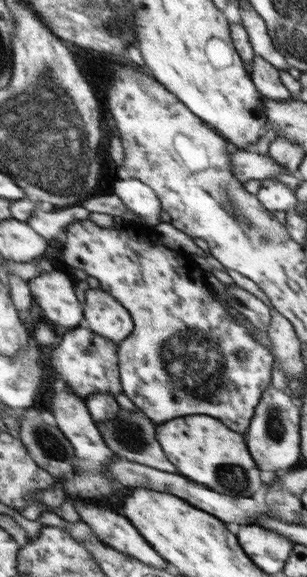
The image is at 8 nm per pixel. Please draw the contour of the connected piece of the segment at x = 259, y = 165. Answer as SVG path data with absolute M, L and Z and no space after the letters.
M237 151L237 173L234 173L242 181L248 182L250 179L275 180L281 174L289 174L287 170L279 166L275 160L267 155L259 155L256 151Z

